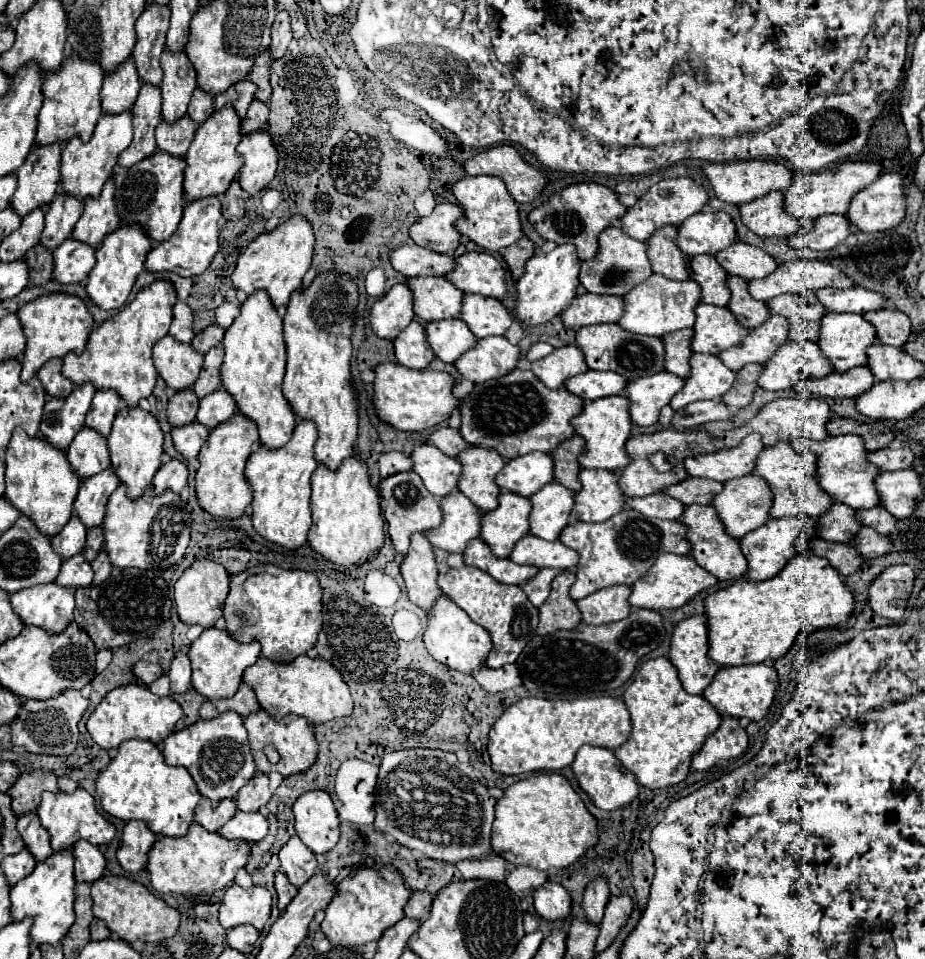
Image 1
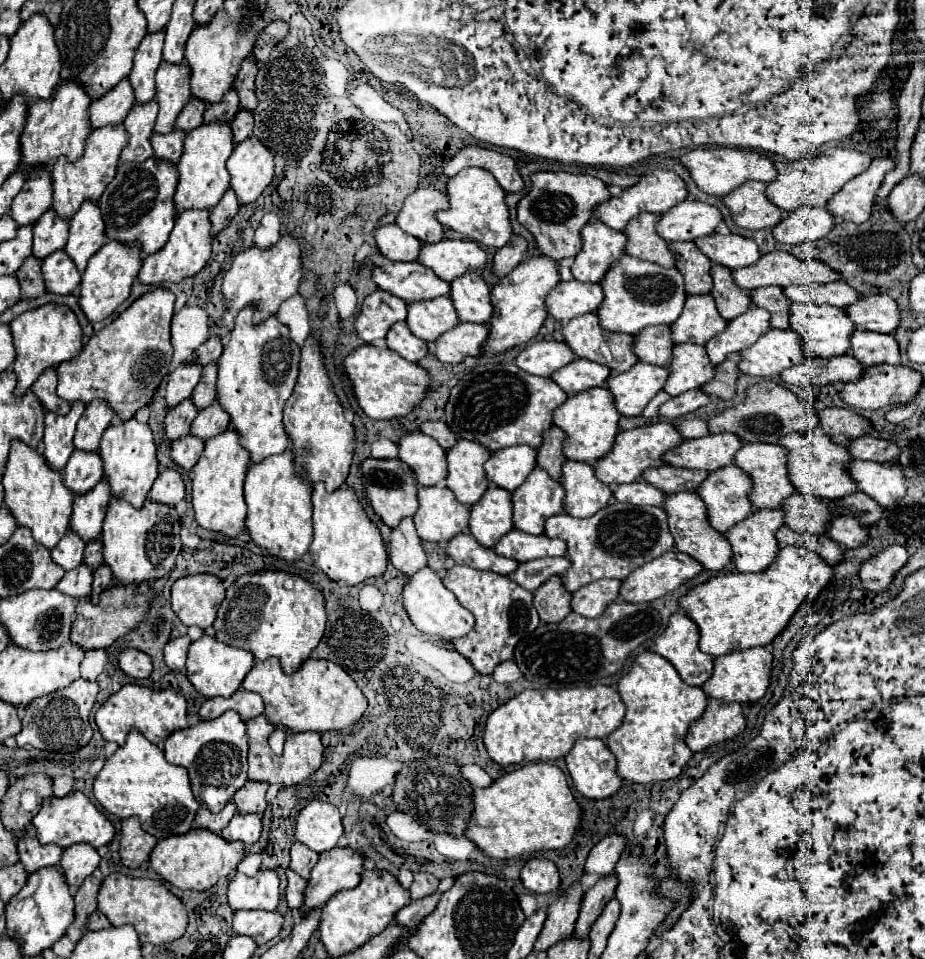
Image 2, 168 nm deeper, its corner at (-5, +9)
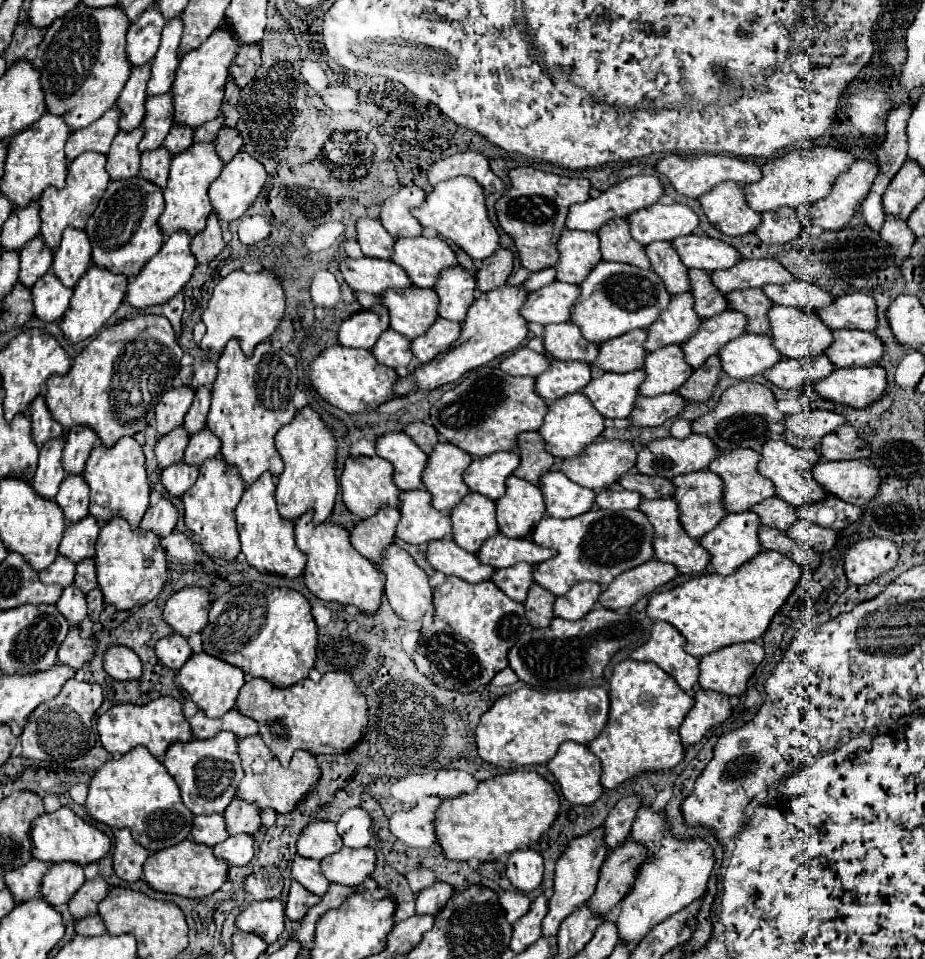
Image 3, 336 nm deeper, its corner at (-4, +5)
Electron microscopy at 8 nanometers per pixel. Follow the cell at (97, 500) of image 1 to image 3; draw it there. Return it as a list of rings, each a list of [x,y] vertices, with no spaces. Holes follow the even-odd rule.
[[[90,516],[82,518],[82,522],[78,522],[78,526],[66,526],[58,552],[74,564],[78,564],[86,558],[94,558],[94,544],[98,538],[98,530],[100,530],[98,520],[90,518]]]

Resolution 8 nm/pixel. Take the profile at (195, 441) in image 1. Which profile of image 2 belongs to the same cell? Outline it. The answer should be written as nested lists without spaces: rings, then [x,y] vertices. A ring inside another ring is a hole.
[[[189,434],[185,438],[171,442],[171,458],[177,462],[179,468],[189,472],[197,464],[199,456],[203,454],[203,446],[205,442],[201,438],[195,438],[193,434]]]

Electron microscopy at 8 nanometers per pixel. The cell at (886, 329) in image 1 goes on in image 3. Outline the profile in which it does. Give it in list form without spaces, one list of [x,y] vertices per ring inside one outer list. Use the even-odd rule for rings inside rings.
[[[844,294],[836,298],[830,306],[810,310],[810,314],[826,322],[830,330],[856,328],[872,332],[876,326],[876,302],[868,294]]]

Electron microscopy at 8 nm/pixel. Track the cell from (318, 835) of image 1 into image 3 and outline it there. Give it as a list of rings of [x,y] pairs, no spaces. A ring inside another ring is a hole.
[[[312,822],[306,826],[298,838],[298,854],[312,860],[322,860],[334,852],[342,850],[342,838],[332,822]]]

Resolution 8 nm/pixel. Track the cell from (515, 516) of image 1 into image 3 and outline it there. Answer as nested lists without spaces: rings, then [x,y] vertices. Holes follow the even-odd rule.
[[[466,494],[452,510],[452,538],[470,554],[478,552],[478,546],[498,532],[494,518],[494,502],[480,494]]]

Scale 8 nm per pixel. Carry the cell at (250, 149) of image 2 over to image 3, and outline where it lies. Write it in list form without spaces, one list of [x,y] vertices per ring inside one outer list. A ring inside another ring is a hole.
[[[238,152],[220,172],[220,176],[212,182],[212,186],[208,188],[208,198],[210,198],[210,204],[212,204],[212,210],[214,214],[218,216],[220,222],[232,222],[232,220],[238,220],[244,216],[244,212],[248,210],[248,206],[256,200],[258,192],[262,190],[266,182],[266,170],[264,166],[252,158],[250,154],[246,152]]]

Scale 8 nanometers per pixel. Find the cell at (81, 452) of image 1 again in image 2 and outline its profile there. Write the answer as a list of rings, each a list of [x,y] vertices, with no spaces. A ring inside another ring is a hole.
[[[75,450],[63,470],[63,482],[75,494],[91,490],[101,476],[103,476],[103,458],[99,456],[99,452]]]

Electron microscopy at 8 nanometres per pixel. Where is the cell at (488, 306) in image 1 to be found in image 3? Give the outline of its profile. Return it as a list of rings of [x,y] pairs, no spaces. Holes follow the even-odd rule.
[[[452,266],[438,274],[434,290],[440,298],[438,316],[452,322],[462,322],[468,306],[474,302],[476,280],[462,266]]]

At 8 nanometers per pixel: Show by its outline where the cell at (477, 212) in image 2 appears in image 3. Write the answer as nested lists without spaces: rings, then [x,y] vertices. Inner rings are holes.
[[[458,176],[446,182],[440,182],[432,188],[432,192],[426,196],[424,204],[412,210],[412,216],[424,226],[434,228],[438,236],[450,238],[458,248],[462,248],[472,260],[484,260],[500,246],[498,244],[498,232],[492,226],[486,204],[484,204],[484,190],[478,188],[474,178]]]

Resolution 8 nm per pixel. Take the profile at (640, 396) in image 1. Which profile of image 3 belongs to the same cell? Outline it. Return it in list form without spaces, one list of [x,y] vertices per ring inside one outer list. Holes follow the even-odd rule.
[[[642,370],[624,374],[606,372],[592,378],[582,394],[604,418],[628,418],[638,396],[638,382],[642,382]]]

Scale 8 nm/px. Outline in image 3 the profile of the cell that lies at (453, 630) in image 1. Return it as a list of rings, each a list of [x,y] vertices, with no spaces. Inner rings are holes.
[[[390,544],[386,548],[386,554],[382,554],[382,560],[376,564],[378,570],[386,576],[386,598],[390,602],[390,606],[394,608],[394,612],[408,620],[408,622],[418,622],[428,618],[434,612],[434,604],[432,604],[432,588],[428,584],[428,576],[424,574],[424,570],[412,560],[412,556],[402,550],[396,544]]]

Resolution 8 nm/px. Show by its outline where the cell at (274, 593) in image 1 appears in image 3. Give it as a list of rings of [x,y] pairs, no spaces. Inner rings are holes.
[[[260,582],[232,588],[230,592],[222,594],[212,602],[208,626],[200,632],[200,636],[202,636],[202,646],[206,654],[218,660],[224,660],[232,666],[238,666],[240,670],[244,670],[244,674],[252,678],[264,678],[276,688],[288,688],[308,678],[308,672],[316,662],[318,628],[312,618],[308,600],[292,588],[270,588]]]

